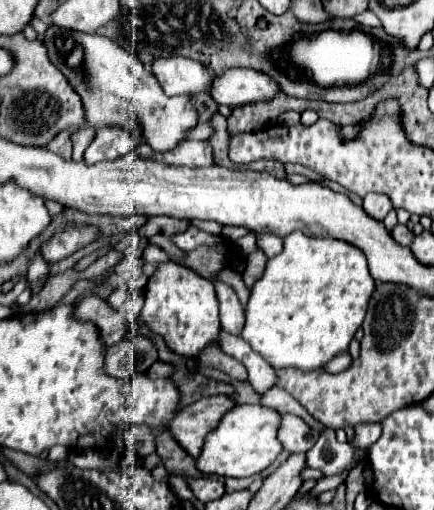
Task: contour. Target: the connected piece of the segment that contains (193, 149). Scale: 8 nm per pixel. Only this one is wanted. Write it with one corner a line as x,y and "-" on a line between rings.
185,140
181,142
173,152
165,152
165,154
157,154
153,152
147,144
141,144
137,148
141,152
141,156
145,158
155,158
155,160
163,160
167,164
173,166
213,166
213,148
209,142
197,142
197,140

